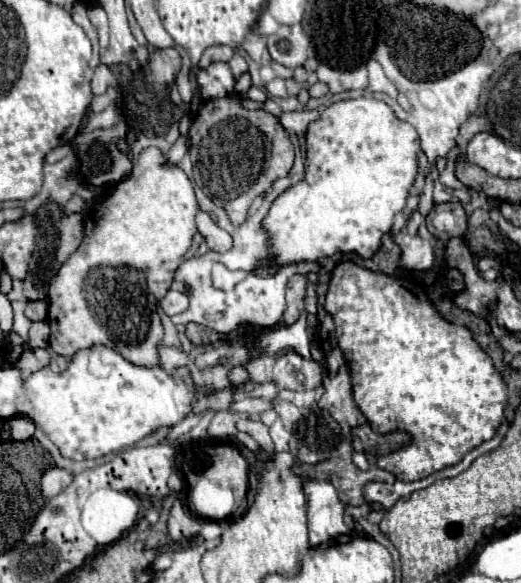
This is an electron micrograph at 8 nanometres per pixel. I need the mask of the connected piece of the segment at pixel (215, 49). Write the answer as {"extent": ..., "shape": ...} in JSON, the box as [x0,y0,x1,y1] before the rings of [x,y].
{"extent":[198,45,234,69],"shape":[[[212,45],[212,49],[206,49],[202,53],[202,59],[200,59],[200,65],[198,69],[206,69],[210,63],[214,61],[230,61],[230,57],[234,55],[234,49],[232,47],[226,47],[226,45]]]}

